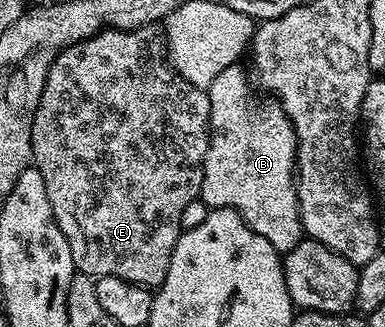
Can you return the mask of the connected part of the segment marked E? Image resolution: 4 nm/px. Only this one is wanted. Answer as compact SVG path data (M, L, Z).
M103 28L97 32L91 33L89 36L82 39L77 44L67 45L65 48L59 50L58 54L50 63L50 70L46 73L46 83L42 89L42 95L38 101L38 107L34 113L32 120L32 152L34 153L32 159L33 169L40 172L40 176L44 176L44 188L48 192L48 204L52 204L52 216L56 216L56 224L60 224L60 232L64 232L64 236L68 240L68 252L72 252L72 260L74 261L74 269L79 274L86 274L92 279L107 278L108 276L116 276L125 282L131 282L137 286L144 286L147 288L157 288L161 286L164 276L168 276L168 264L172 260L172 252L176 240L182 235L184 223L182 217L186 214L186 209L189 208L193 202L202 193L202 161L206 158L206 153L210 147L210 96L209 93L201 86L194 86L188 80L184 80L178 75L178 71L174 69L173 65L168 61L168 50L164 45L163 39L160 37L159 31L154 28L143 28L140 30L111 30Z

